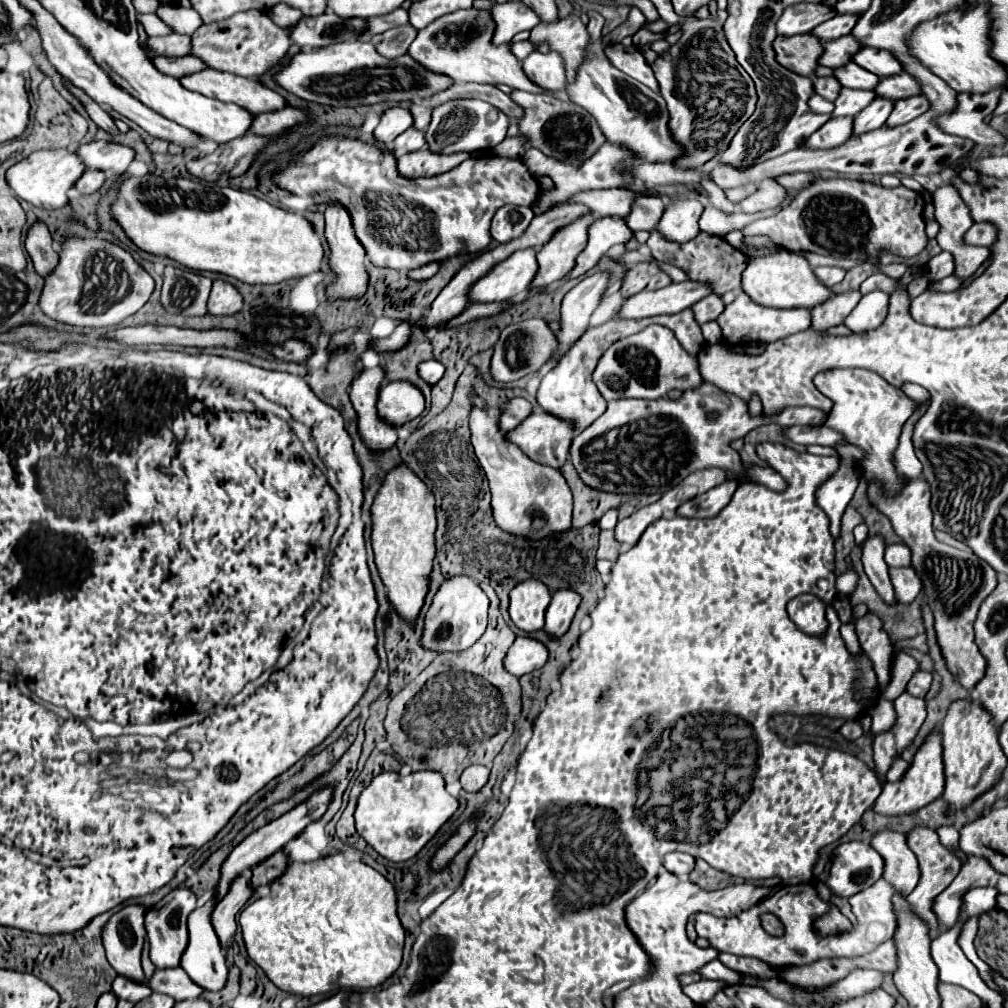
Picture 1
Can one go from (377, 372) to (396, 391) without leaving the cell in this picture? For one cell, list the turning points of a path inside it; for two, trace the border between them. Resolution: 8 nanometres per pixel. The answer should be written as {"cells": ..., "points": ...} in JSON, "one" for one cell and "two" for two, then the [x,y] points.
{"cells":"two","points":[[385,382],[378,393],[378,415],[381,420],[386,422],[386,425],[396,429]]}

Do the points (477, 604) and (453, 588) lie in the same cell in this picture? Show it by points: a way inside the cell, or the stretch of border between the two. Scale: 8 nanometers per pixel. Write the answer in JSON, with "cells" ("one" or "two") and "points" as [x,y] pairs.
{"cells":"one","points":[[462,601]]}

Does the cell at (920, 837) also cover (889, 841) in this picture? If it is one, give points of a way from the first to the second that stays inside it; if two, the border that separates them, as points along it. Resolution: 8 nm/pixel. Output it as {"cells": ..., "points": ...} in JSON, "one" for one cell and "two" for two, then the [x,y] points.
{"cells":"two","points":[[906,835],[907,844],[915,853],[920,868],[919,883],[907,899]]}

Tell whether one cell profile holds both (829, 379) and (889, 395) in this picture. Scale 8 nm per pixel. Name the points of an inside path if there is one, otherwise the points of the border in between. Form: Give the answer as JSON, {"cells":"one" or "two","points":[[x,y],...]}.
{"cells":"one","points":[[867,392],[874,403]]}

